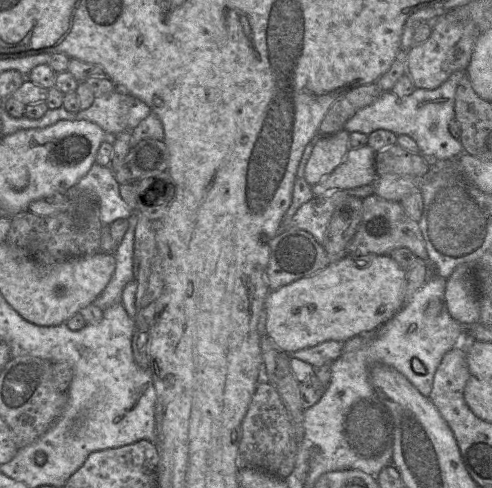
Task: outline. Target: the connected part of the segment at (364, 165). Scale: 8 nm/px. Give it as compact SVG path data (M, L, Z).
M368 145L349 148L341 163L327 177L312 186L314 196L370 185L377 176L374 169L375 154Z

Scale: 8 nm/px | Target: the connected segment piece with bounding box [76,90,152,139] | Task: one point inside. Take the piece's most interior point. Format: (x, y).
(119, 111)

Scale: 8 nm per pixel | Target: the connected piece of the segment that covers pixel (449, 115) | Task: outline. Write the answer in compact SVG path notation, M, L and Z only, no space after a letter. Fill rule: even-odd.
M456 71L435 89L416 88L410 95L397 96L391 91L383 92L373 103L359 109L344 125L343 130L350 133L360 132L366 135L383 129L396 135L408 135L417 143L420 154L433 155L438 161L454 160L463 152L459 139L454 138L448 129L448 123L455 118L454 101L459 80L466 71Z

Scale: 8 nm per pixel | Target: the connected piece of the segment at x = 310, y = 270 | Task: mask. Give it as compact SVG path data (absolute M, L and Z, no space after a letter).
M289 228L278 232L271 240L269 264L266 269L267 283L270 291L279 289L298 279L309 277L329 264L327 254L319 242L307 231L297 228Z

